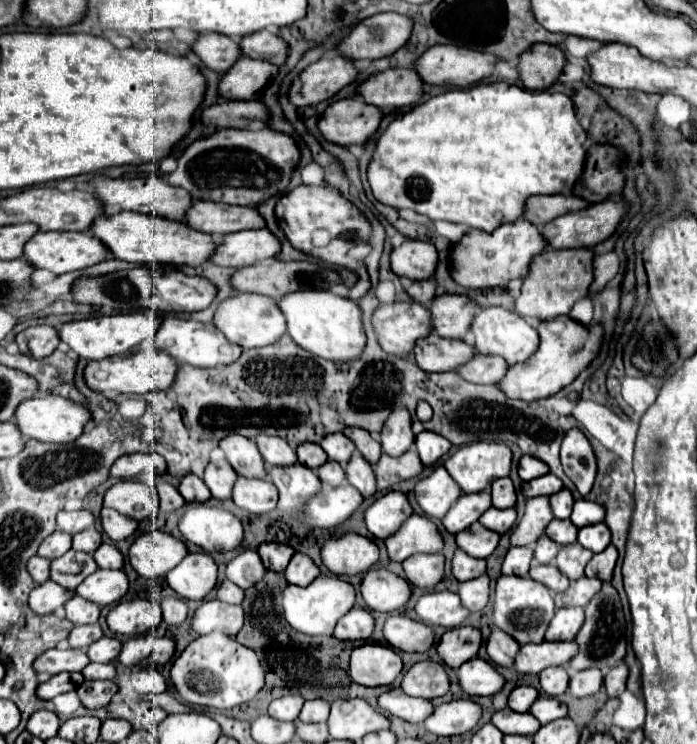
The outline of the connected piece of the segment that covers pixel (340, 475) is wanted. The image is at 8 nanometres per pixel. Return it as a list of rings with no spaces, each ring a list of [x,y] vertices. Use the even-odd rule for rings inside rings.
[[[326,461],[322,467],[316,469],[316,475],[322,483],[326,485],[332,485],[332,487],[338,487],[338,485],[344,485],[344,483],[350,483],[344,475],[344,465],[336,463],[336,461]]]

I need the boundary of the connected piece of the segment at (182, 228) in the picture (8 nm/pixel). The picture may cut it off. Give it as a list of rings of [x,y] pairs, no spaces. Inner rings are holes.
[[[122,211],[116,215],[98,215],[88,229],[104,247],[120,261],[142,263],[142,265],[176,265],[176,267],[198,267],[214,251],[210,235],[190,229],[180,221],[172,221],[158,215],[144,215],[134,211]]]

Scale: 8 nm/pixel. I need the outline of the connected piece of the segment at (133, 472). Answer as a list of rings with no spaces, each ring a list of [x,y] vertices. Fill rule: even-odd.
[[[152,451],[152,453],[132,453],[122,455],[114,461],[114,467],[110,467],[110,475],[118,479],[132,479],[140,473],[164,473],[166,463],[164,459]]]

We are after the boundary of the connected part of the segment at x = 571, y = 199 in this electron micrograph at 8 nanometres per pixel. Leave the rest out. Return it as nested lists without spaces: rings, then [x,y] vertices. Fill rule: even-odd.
[[[532,195],[524,203],[522,219],[542,229],[552,219],[570,211],[578,211],[582,207],[588,207],[588,203],[574,195]]]

